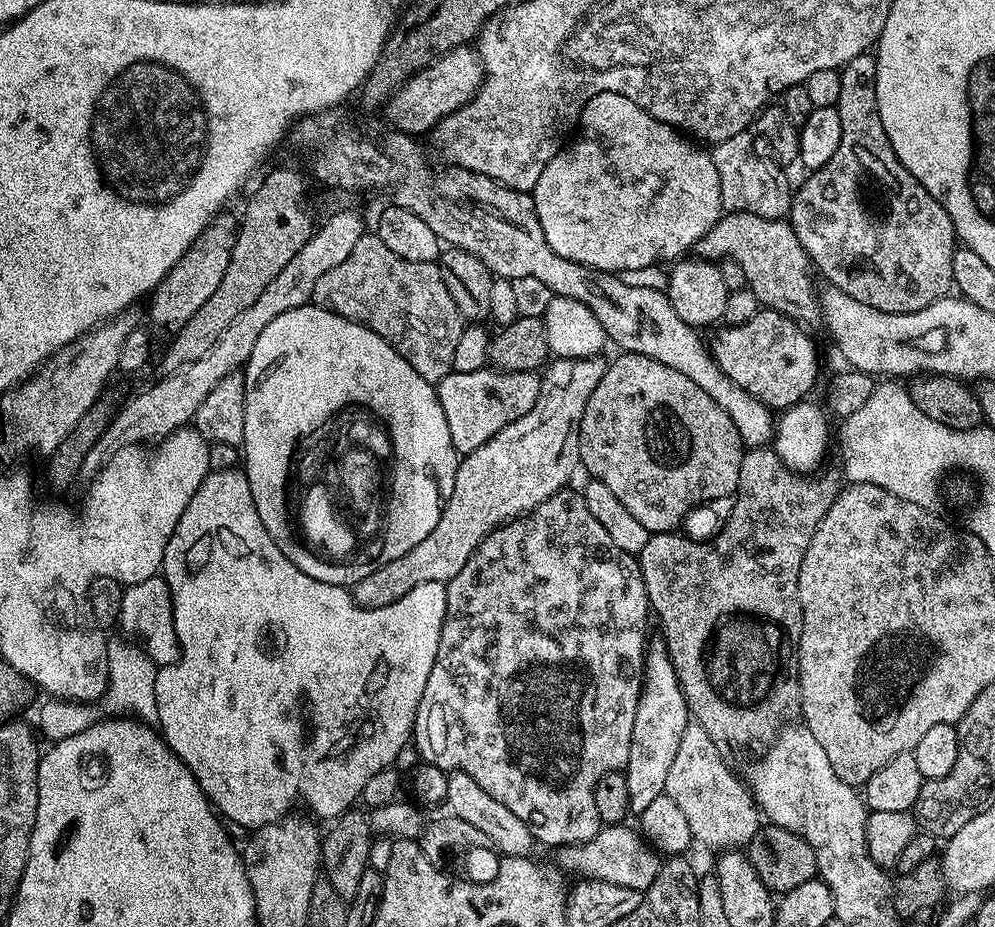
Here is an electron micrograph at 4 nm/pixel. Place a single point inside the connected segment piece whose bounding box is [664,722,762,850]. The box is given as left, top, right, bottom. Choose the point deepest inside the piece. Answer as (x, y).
(720, 812)

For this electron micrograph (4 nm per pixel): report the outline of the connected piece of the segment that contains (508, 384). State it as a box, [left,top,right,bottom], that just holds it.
[435,366,540,454]

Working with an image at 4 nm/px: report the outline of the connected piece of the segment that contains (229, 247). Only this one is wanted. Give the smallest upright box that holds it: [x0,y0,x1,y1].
[150,215,238,330]

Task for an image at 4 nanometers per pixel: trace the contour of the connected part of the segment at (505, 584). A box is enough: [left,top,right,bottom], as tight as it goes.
[412,491,650,846]

